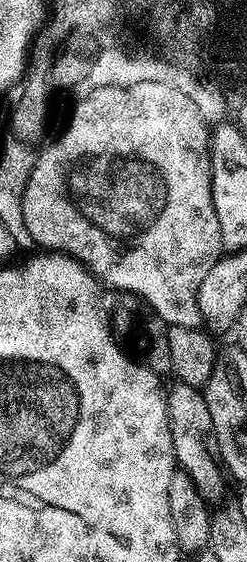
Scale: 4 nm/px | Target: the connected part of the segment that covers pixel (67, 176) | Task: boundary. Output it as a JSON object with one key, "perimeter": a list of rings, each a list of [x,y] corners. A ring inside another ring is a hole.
{"perimeter":[[[146,84],[131,85],[130,88],[95,88],[80,96],[69,115],[69,124],[65,132],[54,143],[46,145],[42,151],[36,152],[31,177],[27,181],[27,189],[23,193],[23,221],[27,225],[27,233],[31,233],[34,244],[38,248],[48,249],[53,253],[72,255],[84,263],[102,284],[110,283],[118,287],[121,293],[136,295],[145,303],[150,312],[160,317],[169,327],[201,327],[203,318],[197,294],[203,285],[203,277],[207,277],[207,269],[221,260],[223,248],[219,237],[219,217],[213,204],[213,170],[209,160],[210,124],[205,123],[199,115],[195,102],[191,101],[179,89],[171,89],[170,85]]]}

